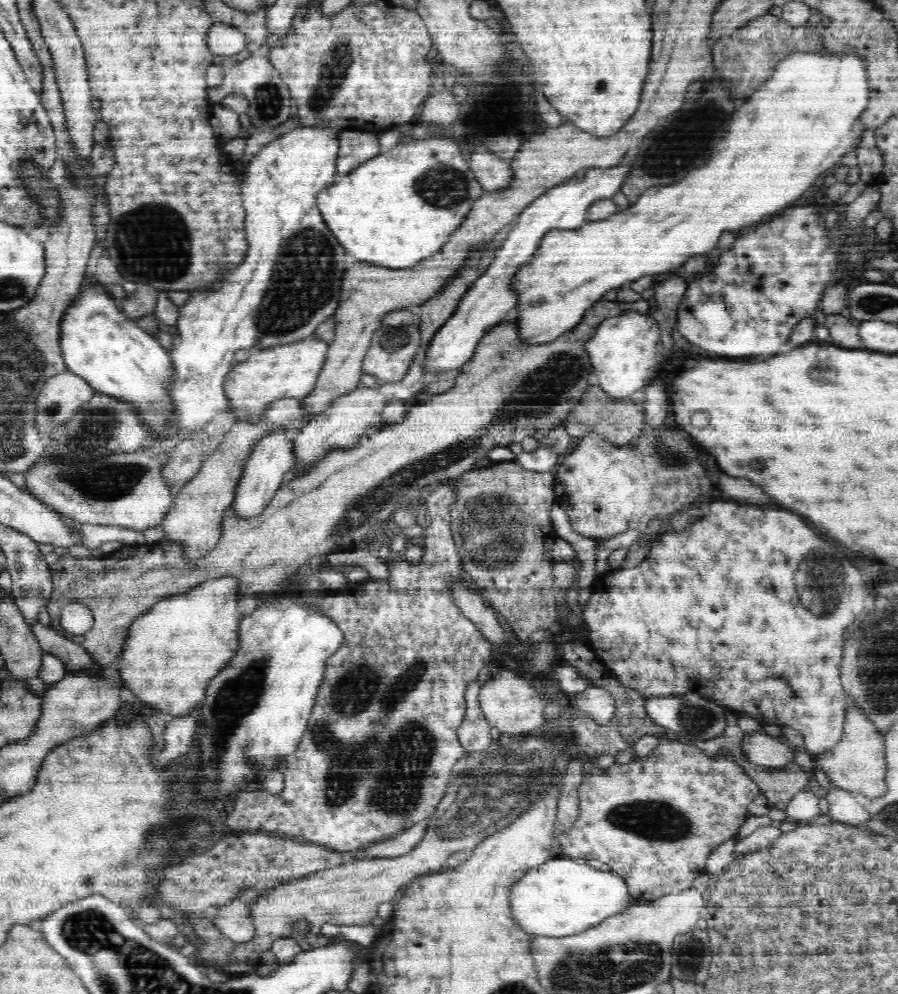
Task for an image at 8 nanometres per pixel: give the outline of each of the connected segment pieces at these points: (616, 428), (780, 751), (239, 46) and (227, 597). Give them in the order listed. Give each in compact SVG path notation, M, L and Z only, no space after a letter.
M592 384L590 390L582 393L578 404L564 419L566 432L577 443L587 432L602 435L610 443L624 446L638 438L644 422L644 408L640 404L634 404L632 400L611 400L611 398L597 384Z
M762 730L746 732L742 753L754 764L779 767L794 762L795 751Z
M213 23L207 32L207 45L215 56L230 56L246 49L248 39L226 23Z
M230 577L204 582L188 595L158 602L148 613L132 622L127 631L115 663L124 686L140 700L156 706L160 712L170 714L169 718L190 714L206 696L206 686L210 684L210 678L218 674L218 666L222 666L222 662L230 658L230 650L234 650L234 638L237 638L238 626L243 618L237 608L236 580Z

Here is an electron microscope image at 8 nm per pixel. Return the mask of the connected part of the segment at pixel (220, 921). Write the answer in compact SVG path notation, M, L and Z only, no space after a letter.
M229 901L218 908L216 918L212 920L214 927L233 942L249 942L255 936L255 926L251 924L244 906L246 902Z

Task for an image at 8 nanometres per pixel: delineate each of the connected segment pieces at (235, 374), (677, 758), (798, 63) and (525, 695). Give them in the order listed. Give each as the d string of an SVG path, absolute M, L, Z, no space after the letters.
M309 337L287 345L251 351L250 358L235 363L223 383L227 404L235 416L259 414L285 399L303 399L316 388L330 343L320 337Z
M664 734L660 744L656 746L650 755L643 755L642 758L633 758L628 763L616 763L616 766L608 770L594 768L585 772L583 781L578 786L578 814L571 826L565 831L557 834L559 846L558 850L564 850L565 856L574 859L587 860L588 858L598 859L604 864L608 864L608 870L618 870L622 878L628 878L628 887L633 898L636 898L636 904L656 900L666 894L676 894L694 886L694 880L700 874L706 873L706 860L708 856L727 840L737 838L740 826L750 817L749 806L759 795L759 786L742 770L742 767L728 755L728 753L716 753L715 755L706 755L702 749L696 746L682 744L673 736Z
M836 51L829 56L815 52L789 54L774 69L770 82L765 82L750 100L734 114L728 136L722 140L722 150L714 152L706 166L690 172L682 182L670 186L652 186L636 204L612 218L592 219L580 230L555 227L542 236L542 244L530 262L522 264L512 280L512 289L518 295L518 317L515 320L517 342L523 346L544 345L572 330L588 312L590 306L608 290L618 290L630 280L642 276L660 275L680 267L690 256L718 248L722 232L734 232L759 222L766 216L776 215L788 204L798 200L814 180L828 168L838 166L856 148L860 116L870 101L866 63L856 51Z
M502 670L496 678L488 680L484 686L481 686L479 703L490 727L497 728L500 733L507 735L530 733L535 729L544 728L552 716L542 693L528 680L516 676L508 670Z

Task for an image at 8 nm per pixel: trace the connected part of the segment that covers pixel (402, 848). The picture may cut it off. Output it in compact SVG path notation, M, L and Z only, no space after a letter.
M428 820L422 824L412 826L410 830L401 832L393 839L382 841L372 846L366 846L365 849L358 849L355 853L357 860L364 858L388 858L406 854L411 848L414 848L428 829Z

